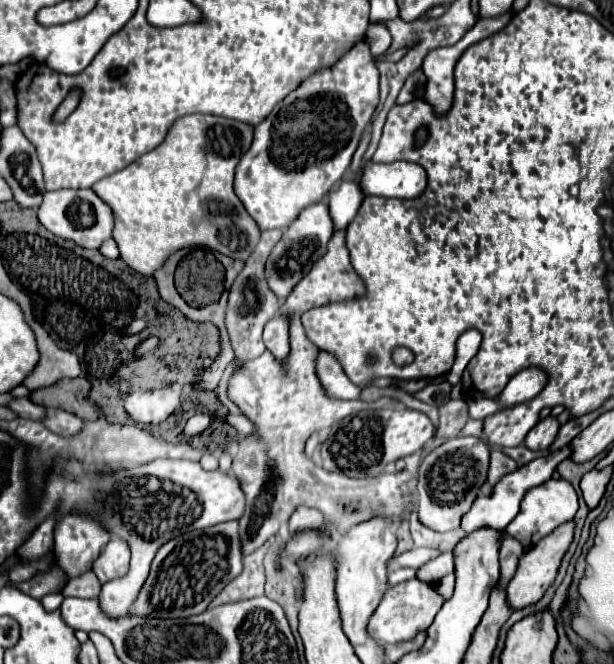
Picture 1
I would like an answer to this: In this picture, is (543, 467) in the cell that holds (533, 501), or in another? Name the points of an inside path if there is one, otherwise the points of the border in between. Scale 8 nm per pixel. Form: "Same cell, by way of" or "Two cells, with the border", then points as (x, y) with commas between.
Two cells, with the border (505, 531), (508, 524), (518, 515), (522, 498), (524, 498), (526, 492), (553, 478)

